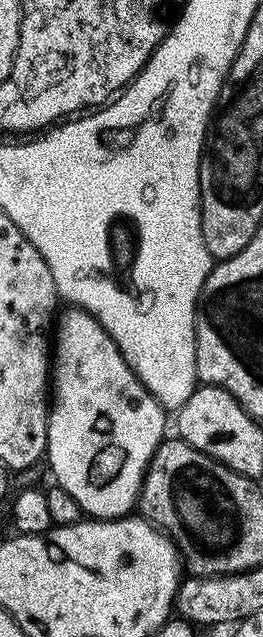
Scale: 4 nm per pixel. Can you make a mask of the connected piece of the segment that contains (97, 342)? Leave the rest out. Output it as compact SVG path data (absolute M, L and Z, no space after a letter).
M70 306L65 310L67 312L63 316L61 313L57 317L56 327L52 332L52 403L50 404L48 442L44 460L45 463L50 463L50 472L54 475L53 483L59 488L68 490L68 494L72 494L72 498L76 498L76 502L87 517L96 520L118 520L121 516L131 515L135 511L146 468L150 464L152 454L158 449L158 445L162 443L167 435L167 413L156 397L138 381L138 376L128 366L128 362L124 362L116 342L110 337L108 330L104 330L104 326L100 326L98 319L92 314L85 312L83 308Z

